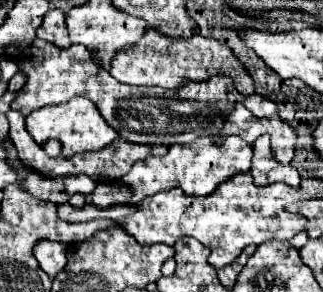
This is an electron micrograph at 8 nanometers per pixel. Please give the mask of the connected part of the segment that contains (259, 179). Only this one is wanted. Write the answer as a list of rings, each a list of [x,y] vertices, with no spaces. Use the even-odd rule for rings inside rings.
[[[264,134],[254,142],[254,158],[252,158],[252,176],[256,184],[274,184],[284,182],[292,188],[300,186],[300,174],[294,166],[280,164],[270,148],[270,136]]]

